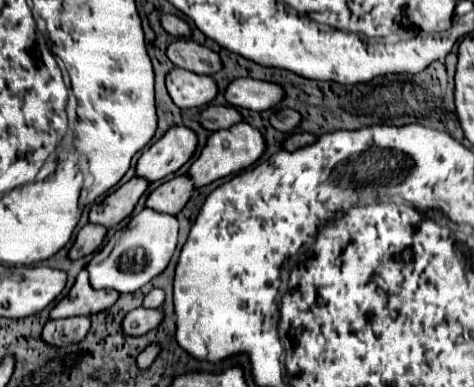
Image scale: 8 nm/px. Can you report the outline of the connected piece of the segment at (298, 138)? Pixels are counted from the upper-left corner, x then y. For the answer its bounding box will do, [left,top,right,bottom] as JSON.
[283,133,315,151]

